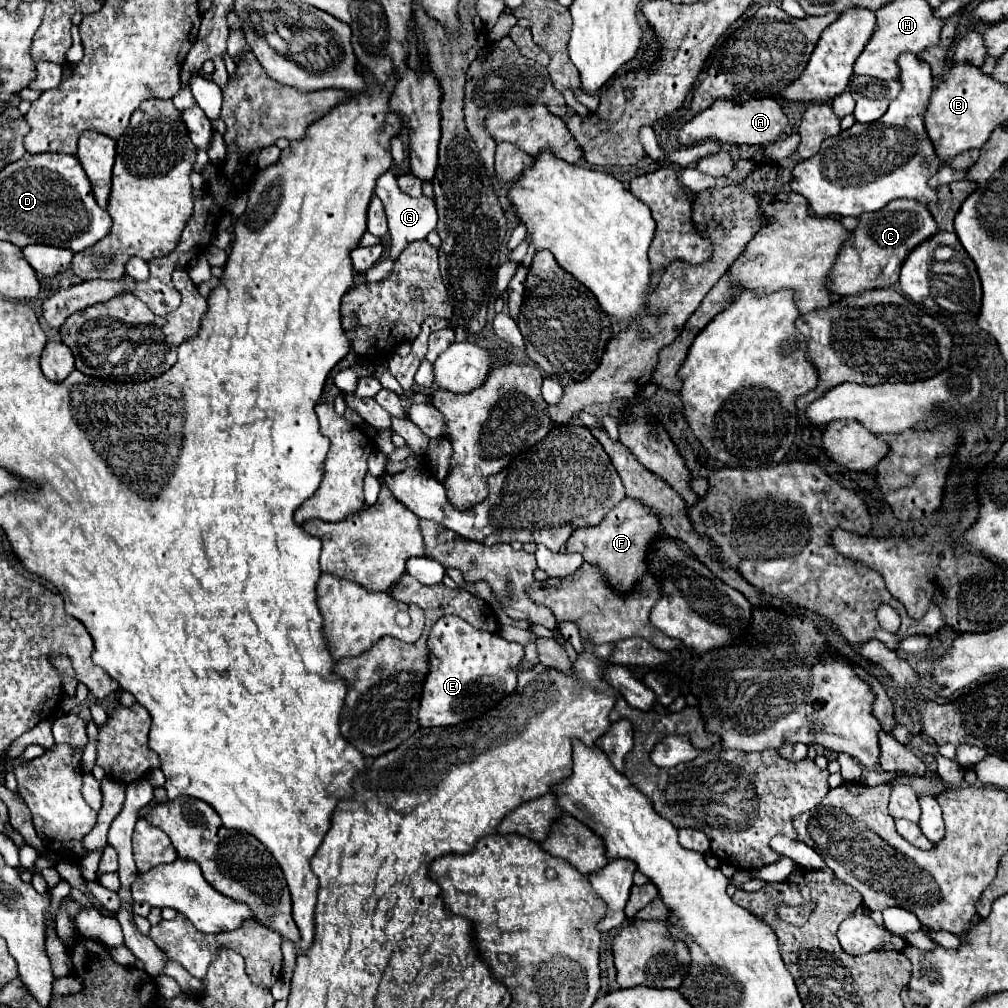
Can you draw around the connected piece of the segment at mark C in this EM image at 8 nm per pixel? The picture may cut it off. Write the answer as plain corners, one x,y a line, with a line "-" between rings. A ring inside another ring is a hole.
895,199
887,203
883,211
861,215
857,227
851,229
851,239
843,245
843,251
839,251
831,275
827,275
827,289
837,295
859,295
869,289
895,285
903,259
935,231
939,231
935,219
927,207
915,203
915,199

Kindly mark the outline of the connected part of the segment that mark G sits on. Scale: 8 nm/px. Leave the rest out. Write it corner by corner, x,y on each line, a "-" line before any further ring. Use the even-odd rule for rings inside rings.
387,171
383,173
379,179
377,179
377,187
375,187
375,195
383,201
383,207
385,207
385,213
387,213
387,219
389,219
389,235
391,235
391,248
389,258
396,260
399,253
413,241
419,241
419,239
425,239
429,231
435,229
437,225
437,211
435,211
435,203
421,195
421,197
409,197
407,193
403,193
399,187
397,187
397,177

